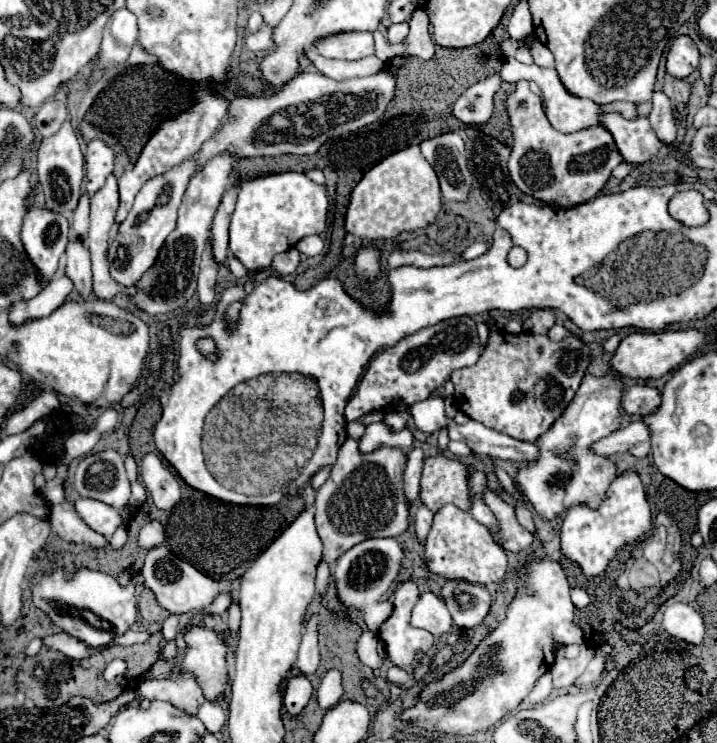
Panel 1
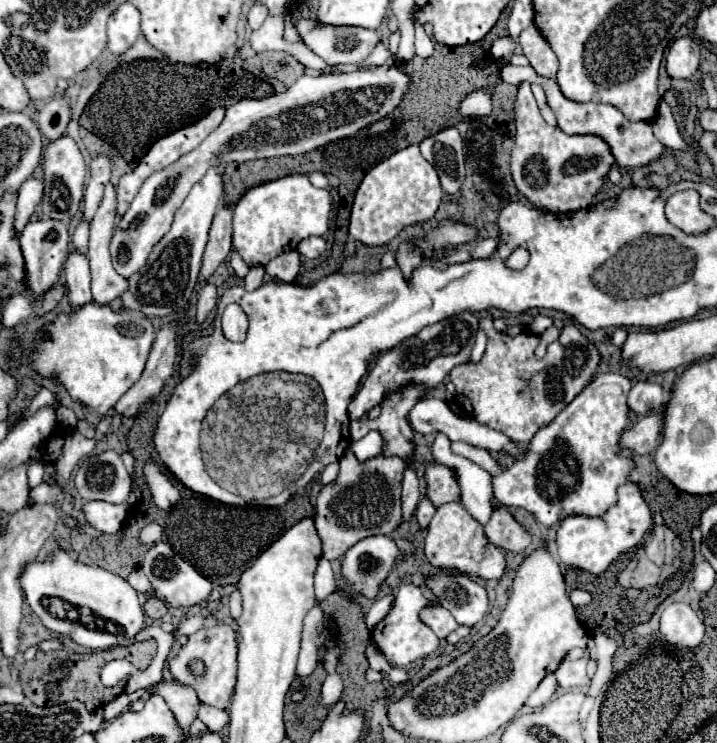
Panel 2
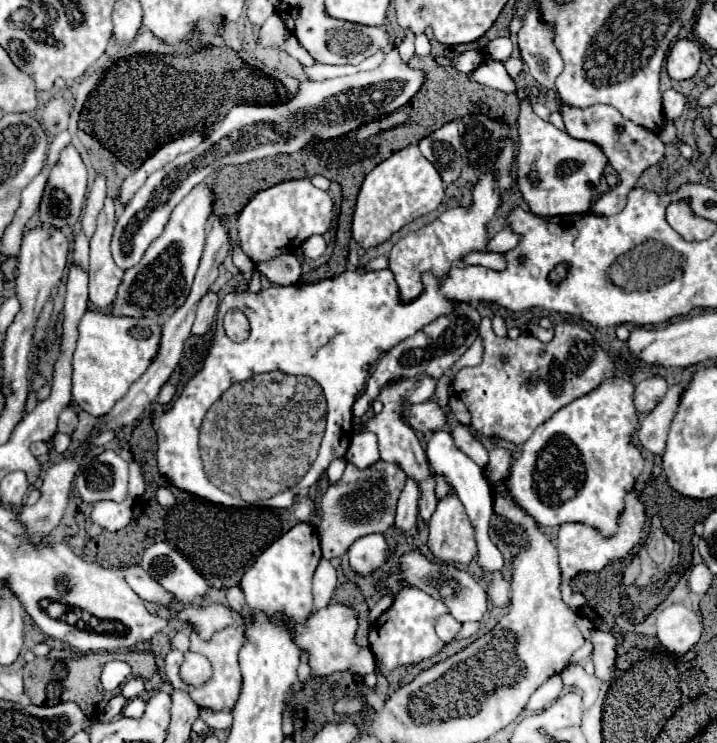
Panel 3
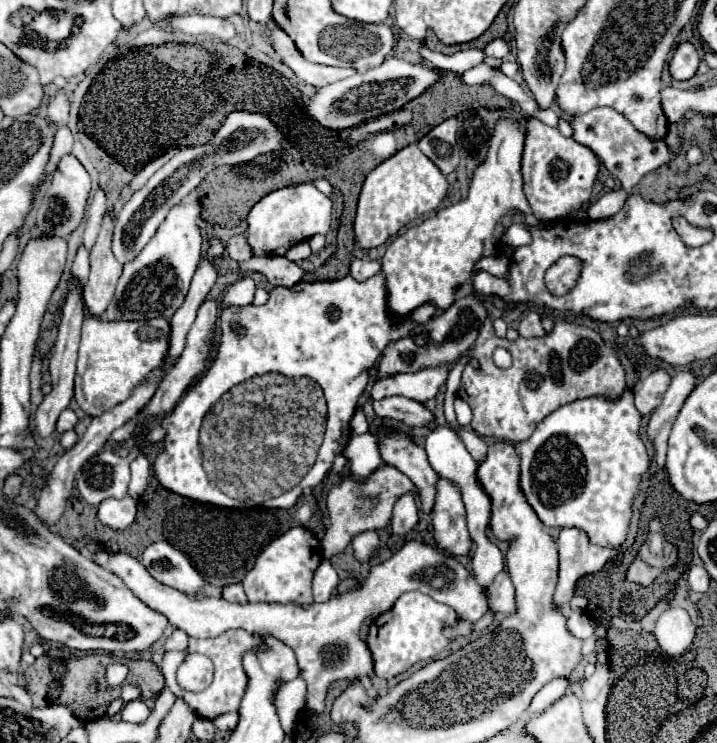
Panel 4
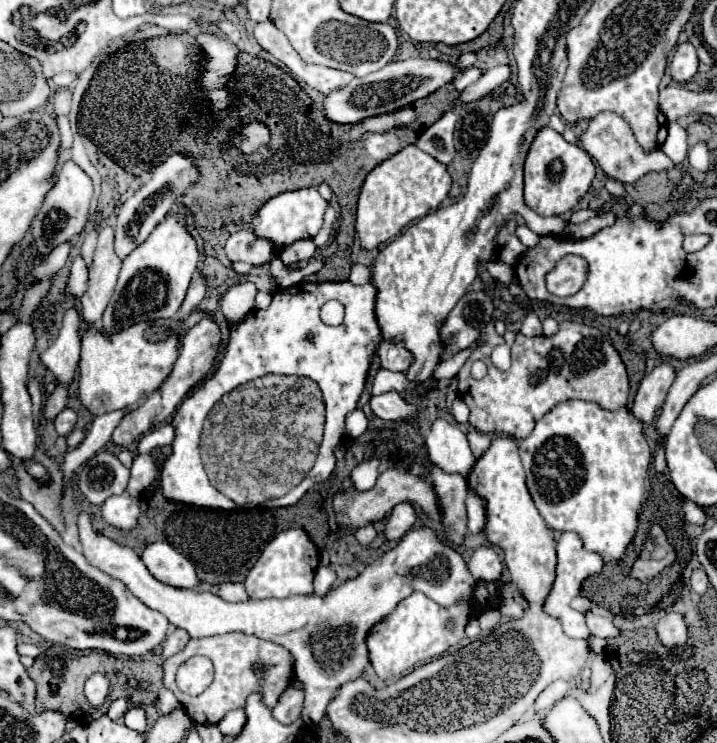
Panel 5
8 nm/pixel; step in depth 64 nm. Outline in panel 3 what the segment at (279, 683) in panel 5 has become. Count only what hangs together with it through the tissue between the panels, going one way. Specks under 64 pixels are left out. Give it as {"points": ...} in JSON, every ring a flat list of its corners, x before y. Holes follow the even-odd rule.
{"points":[[224,628,220,632,216,632,208,642,202,640,200,636,196,636,194,632,190,634,190,650,192,652,200,652,204,654,212,668,214,668,214,674,212,678,208,680,206,686,202,688,190,688,188,684,184,684,182,680,178,680,178,666,182,664,182,654,178,650,170,650,164,664,166,664,166,678,170,680,172,688,174,690,184,690,186,694,190,694,190,698,200,706,200,708,210,708,210,710,216,710,216,712,230,712,240,696,240,686,242,686,242,676,240,676,240,666,238,666,238,652,240,648,246,644,246,634,242,628]]}

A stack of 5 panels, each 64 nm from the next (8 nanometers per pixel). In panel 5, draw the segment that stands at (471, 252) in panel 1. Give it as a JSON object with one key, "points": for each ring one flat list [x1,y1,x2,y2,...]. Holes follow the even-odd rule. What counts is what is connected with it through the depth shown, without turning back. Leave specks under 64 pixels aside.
{"points":[[518,226,516,234,518,234,518,238,522,240,522,244,526,244,528,248,536,246,536,244,538,244,538,240,540,240,540,236,538,236,536,232,532,232,528,226]]}

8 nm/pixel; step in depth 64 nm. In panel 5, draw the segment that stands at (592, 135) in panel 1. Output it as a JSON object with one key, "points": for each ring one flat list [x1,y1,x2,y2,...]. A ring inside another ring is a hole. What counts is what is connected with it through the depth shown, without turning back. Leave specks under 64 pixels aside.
{"points":[[542,128,532,142,524,164,524,204,540,216,560,216,572,210,590,190,596,168,592,158,576,144,568,144,556,130]]}

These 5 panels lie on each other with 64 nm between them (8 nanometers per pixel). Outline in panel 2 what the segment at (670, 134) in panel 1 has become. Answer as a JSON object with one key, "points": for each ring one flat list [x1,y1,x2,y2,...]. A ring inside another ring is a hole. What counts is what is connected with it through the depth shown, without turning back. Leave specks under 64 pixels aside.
{"points":[[660,100,658,114,656,114,656,120,652,122,652,128,654,128,654,136,656,136,666,148,672,148,672,150,676,150,676,152,686,152,688,144,686,144,684,138,680,136,678,126,676,126,674,116,672,116,672,110,668,108,668,104,664,104,664,100]]}

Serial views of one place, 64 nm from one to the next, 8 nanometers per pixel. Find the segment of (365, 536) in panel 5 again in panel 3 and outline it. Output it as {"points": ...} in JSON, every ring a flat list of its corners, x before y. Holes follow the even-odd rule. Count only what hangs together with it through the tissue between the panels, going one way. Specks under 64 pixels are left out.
{"points":[[382,534,362,536,348,550,352,570,360,574,370,574,372,570,380,568,386,562,386,554,388,554,388,544]]}

